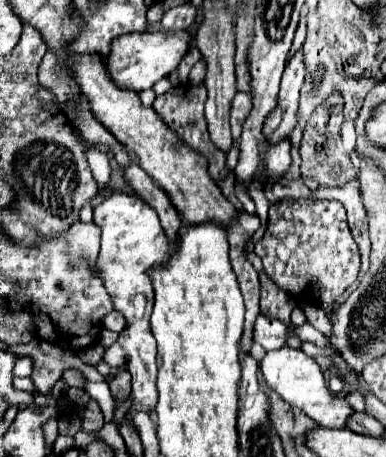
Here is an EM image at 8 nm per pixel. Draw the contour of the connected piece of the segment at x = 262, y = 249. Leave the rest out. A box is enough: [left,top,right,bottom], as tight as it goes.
[255,198,359,316]

